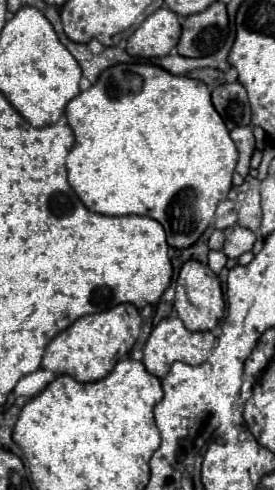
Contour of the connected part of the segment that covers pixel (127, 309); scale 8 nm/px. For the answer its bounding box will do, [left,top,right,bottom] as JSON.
[42,303,142,381]

